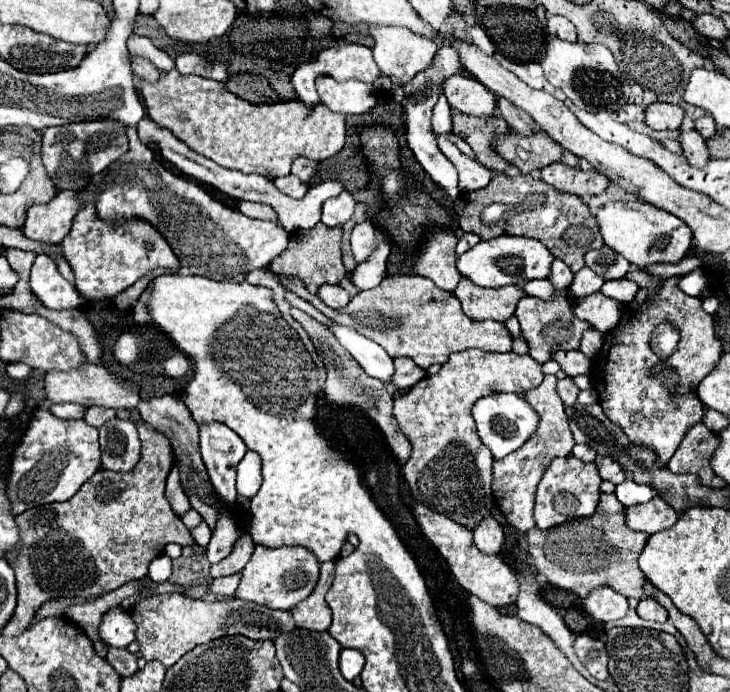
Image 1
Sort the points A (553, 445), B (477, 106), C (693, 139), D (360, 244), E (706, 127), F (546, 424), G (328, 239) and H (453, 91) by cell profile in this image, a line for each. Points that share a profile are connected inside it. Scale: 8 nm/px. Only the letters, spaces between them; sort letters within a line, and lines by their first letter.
A F
B H
C
D
E
G

